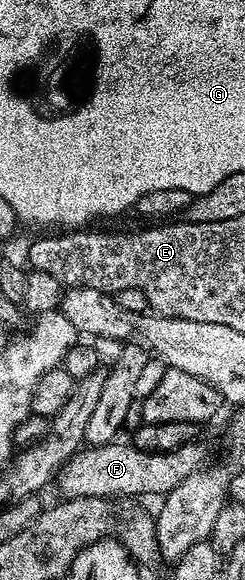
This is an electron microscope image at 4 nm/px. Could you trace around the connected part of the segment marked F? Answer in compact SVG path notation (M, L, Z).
M200 441L187 443L170 453L146 453L142 449L132 446L131 442L120 442L104 443L101 447L88 445L77 451L54 479L55 486L60 486L61 496L64 499L77 499L78 497L98 497L103 499L113 497L112 495L132 495L128 497L157 495L157 497L163 497L169 495L174 488L182 485L195 471L201 470L209 462L208 451L200 444Z

